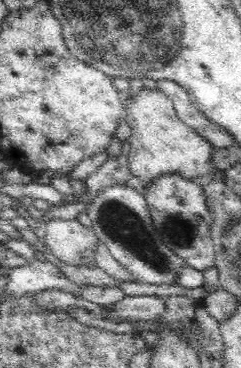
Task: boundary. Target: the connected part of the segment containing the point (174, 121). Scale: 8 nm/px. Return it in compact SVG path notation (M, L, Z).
M143 89L138 96L125 103L125 118L131 127L129 168L133 175L143 179L155 178L164 171L179 171L185 178L202 183L223 181L225 170L213 162L215 146L183 122L174 103L158 89Z

